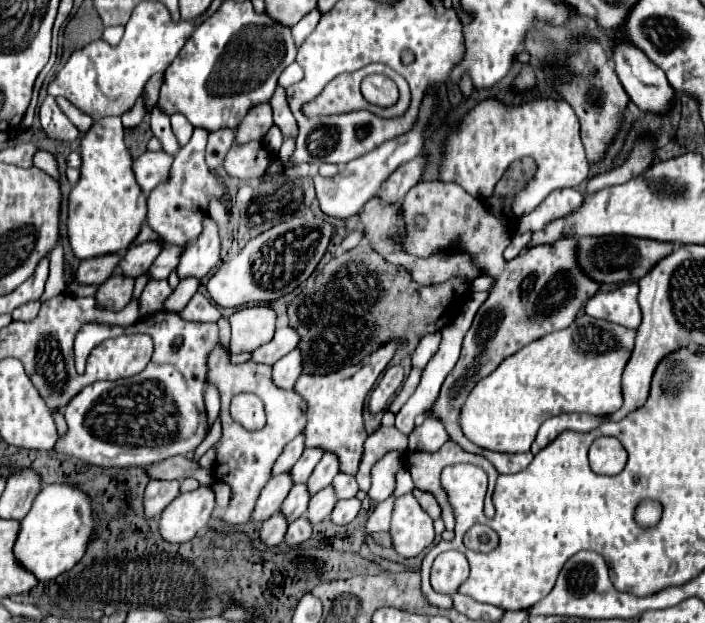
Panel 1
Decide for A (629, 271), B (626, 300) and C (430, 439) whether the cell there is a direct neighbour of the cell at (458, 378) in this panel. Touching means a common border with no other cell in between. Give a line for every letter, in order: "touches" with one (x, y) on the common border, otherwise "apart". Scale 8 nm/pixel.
A: touches (582, 268)
B: touches (591, 297)
C: touches (442, 423)

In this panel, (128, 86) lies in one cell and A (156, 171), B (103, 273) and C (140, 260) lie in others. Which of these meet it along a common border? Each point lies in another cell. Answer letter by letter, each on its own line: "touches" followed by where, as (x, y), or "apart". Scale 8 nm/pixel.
A: apart
B: apart
C: apart

